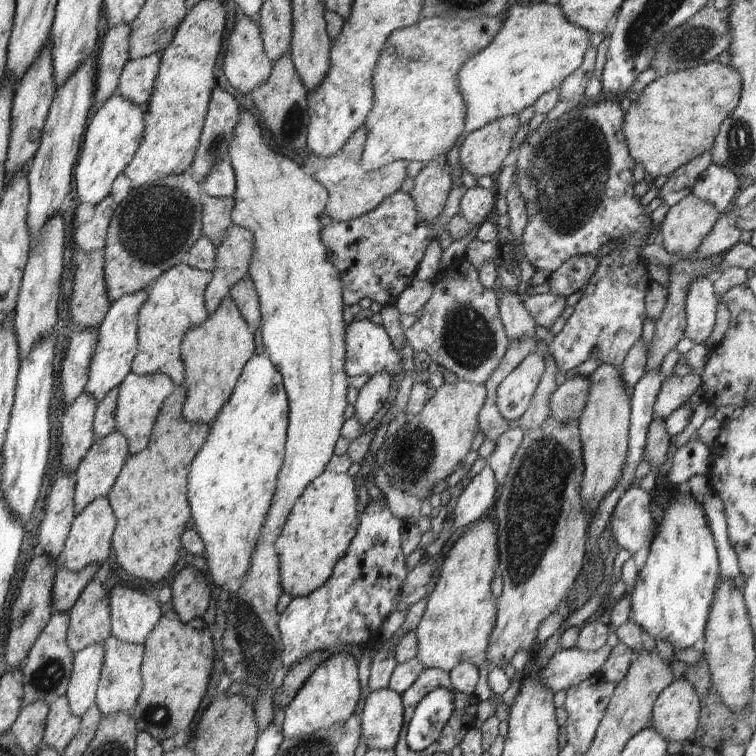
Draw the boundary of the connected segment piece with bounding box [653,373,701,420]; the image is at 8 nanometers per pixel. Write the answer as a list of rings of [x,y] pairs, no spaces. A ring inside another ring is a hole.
[[[694,373],[685,376],[673,374],[664,378],[653,406],[653,416],[665,420],[674,410],[684,405],[700,385],[700,375]]]

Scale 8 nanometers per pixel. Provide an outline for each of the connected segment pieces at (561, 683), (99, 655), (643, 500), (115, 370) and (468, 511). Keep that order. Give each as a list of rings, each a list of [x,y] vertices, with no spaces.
[[[604,645],[596,652],[582,649],[560,649],[554,653],[541,671],[543,683],[553,692],[566,691],[588,677],[600,674],[611,648]]]
[[[103,644],[88,645],[73,656],[73,667],[65,697],[70,712],[75,717],[81,717],[95,702],[103,660]]]
[[[632,485],[616,503],[609,525],[611,538],[620,549],[626,549],[633,555],[640,548],[649,549],[659,527],[653,523],[650,503],[654,495],[639,486]]]
[[[149,288],[120,297],[111,303],[102,324],[97,328],[97,345],[92,353],[85,392],[91,394],[96,402],[104,397],[131,372],[132,361],[138,348],[138,313],[146,302]]]
[[[486,466],[465,486],[456,507],[446,516],[446,519],[452,519],[453,533],[482,516],[492,514],[497,483],[492,469]]]

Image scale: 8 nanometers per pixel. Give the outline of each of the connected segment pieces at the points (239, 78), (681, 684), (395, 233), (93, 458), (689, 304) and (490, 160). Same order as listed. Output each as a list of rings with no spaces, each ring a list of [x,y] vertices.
[[[237,10],[234,29],[230,32],[229,42],[226,44],[226,54],[224,54],[223,70],[228,82],[242,94],[249,96],[252,89],[268,80],[273,63],[264,50],[257,23],[242,11]]]
[[[675,679],[656,697],[652,727],[667,742],[688,741],[700,722],[699,699],[688,679]]]
[[[398,191],[387,196],[378,207],[358,218],[347,221],[332,221],[319,232],[322,244],[327,248],[327,256],[339,272],[344,304],[358,304],[362,298],[370,298],[382,306],[394,305],[398,295],[415,279],[418,263],[424,256],[428,243],[435,238],[434,232],[417,213],[414,199]]]
[[[115,430],[104,438],[95,437],[94,444],[74,472],[75,516],[78,516],[93,500],[107,496],[112,490],[116,477],[120,474],[128,455],[130,455],[128,440],[121,432]]]
[[[698,275],[687,288],[685,300],[687,325],[685,336],[696,344],[704,344],[712,334],[720,300],[713,287],[713,277]]]
[[[510,115],[492,121],[482,128],[469,133],[459,148],[460,164],[464,166],[474,178],[479,176],[495,177],[501,170],[504,158],[512,147],[512,142],[518,127],[521,125],[519,115]]]

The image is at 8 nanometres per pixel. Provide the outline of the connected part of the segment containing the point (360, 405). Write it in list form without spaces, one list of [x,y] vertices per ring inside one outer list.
[[[387,372],[371,376],[369,381],[358,389],[358,398],[353,404],[354,417],[360,424],[366,425],[370,420],[377,420],[380,408],[390,392],[392,377]]]

